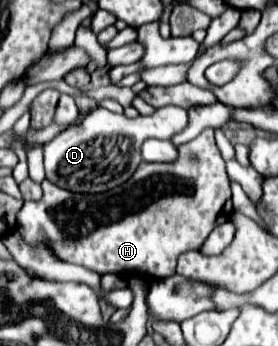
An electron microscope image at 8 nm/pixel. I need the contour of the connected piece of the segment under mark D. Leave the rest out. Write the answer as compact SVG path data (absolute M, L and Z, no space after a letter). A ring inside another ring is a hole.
M175 105L157 109L149 117L127 119L103 107L91 109L83 119L61 131L53 141L43 145L47 179L55 185L71 185L75 193L103 193L125 183L139 165L139 147L147 137L169 139L187 125L187 111ZM105 139L105 151L103 151Z

